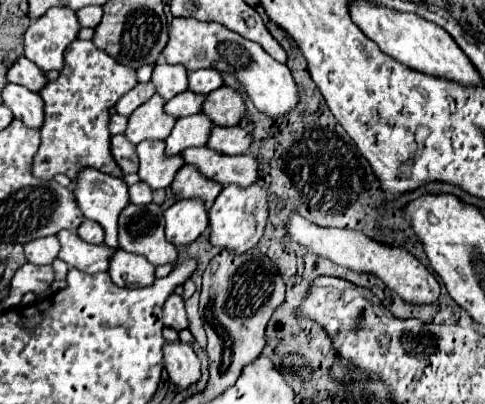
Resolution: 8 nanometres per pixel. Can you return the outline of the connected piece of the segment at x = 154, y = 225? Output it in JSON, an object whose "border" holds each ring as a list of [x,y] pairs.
{"border":[[[128,204],[118,220],[118,244],[126,252],[144,256],[154,266],[172,264],[176,246],[164,236],[164,216],[158,204]]]}

